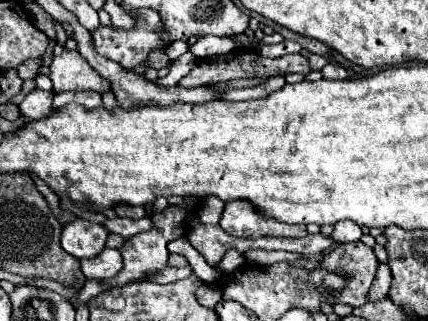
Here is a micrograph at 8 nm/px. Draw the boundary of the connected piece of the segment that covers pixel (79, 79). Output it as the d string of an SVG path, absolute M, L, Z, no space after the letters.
M65 50L61 56L55 56L51 64L53 92L65 92L65 90L95 90L99 94L111 90L109 82L105 82L97 70L89 66L87 60L83 60L77 50L69 52Z

